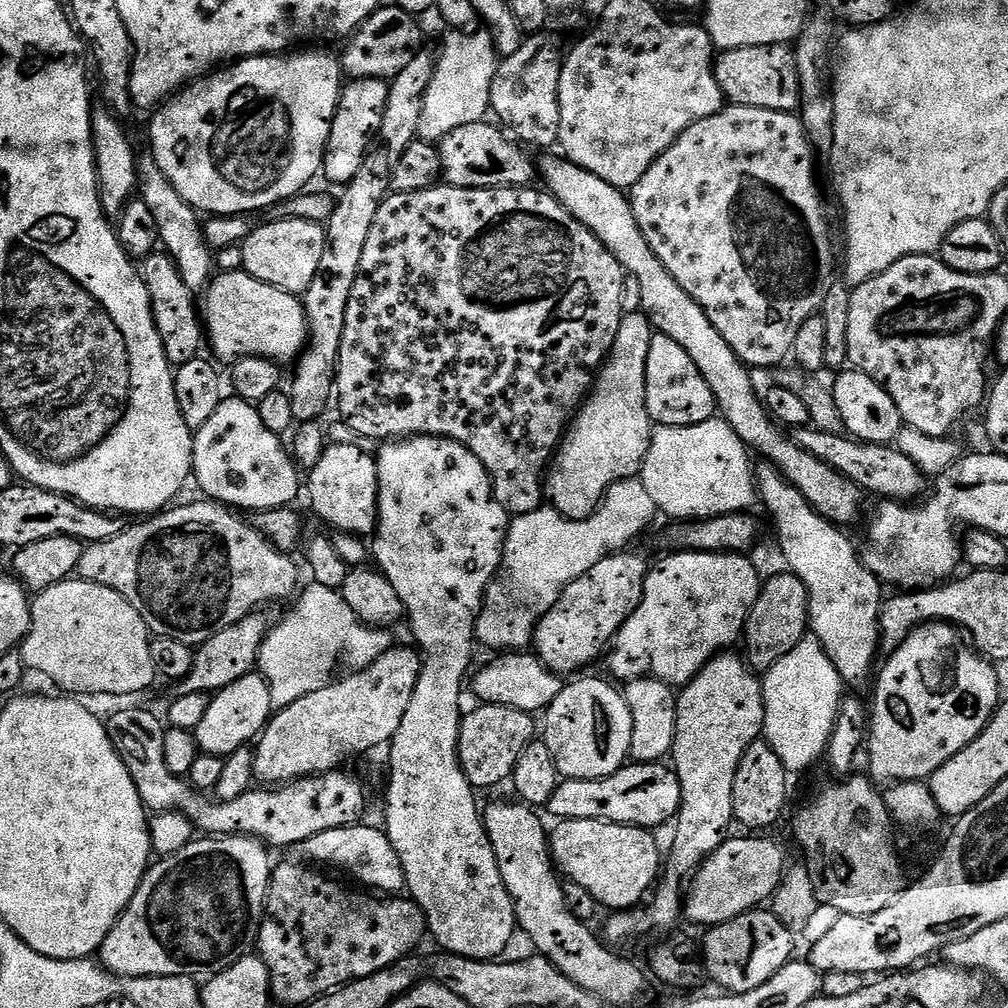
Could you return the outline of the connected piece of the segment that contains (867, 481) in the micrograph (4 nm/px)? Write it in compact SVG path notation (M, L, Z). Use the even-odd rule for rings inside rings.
M815 426L795 429L794 439L798 447L814 454L814 458L826 462L826 466L854 481L865 493L873 492L874 495L880 496L876 498L883 498L888 502L912 502L925 495L926 475L896 446L866 444L847 434L822 432Z

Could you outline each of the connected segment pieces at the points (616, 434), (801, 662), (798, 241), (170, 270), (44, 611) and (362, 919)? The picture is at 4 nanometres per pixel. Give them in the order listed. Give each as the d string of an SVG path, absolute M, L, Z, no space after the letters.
M625 311L618 338L604 361L588 394L556 449L544 478L544 499L567 520L585 520L604 501L612 485L639 477L644 459L650 450L654 421L646 406L646 358L650 358L650 342L654 335L652 323L643 311Z
M804 636L786 658L778 658L768 672L763 673L764 730L763 739L782 758L789 774L804 772L816 759L828 751L828 743L836 725L836 715L842 699L842 681L831 664L823 646L815 636Z
M732 104L726 106L718 114L710 118L702 118L702 122L694 122L681 134L674 143L665 150L660 157L653 162L650 170L642 174L642 178L630 189L630 199L634 218L646 238L650 242L650 250L670 270L670 274L702 306L706 318L726 338L730 350L738 354L742 363L749 369L772 368L785 363L784 359L792 356L794 338L798 338L798 330L802 330L802 322L806 322L821 311L823 300L830 290L833 281L838 276L838 264L836 268L836 244L832 241L832 228L828 225L828 212L824 209L824 200L820 197L820 184L816 181L816 160L814 149L806 130L802 126L799 115L791 112L779 112L778 110L758 110L754 106L742 106Z
M157 250L144 257L139 265L140 277L144 279L146 290L150 294L152 313L162 346L166 350L169 364L179 366L197 359L201 355L200 347L206 344L206 328L202 323L202 312L196 309L197 293L182 282L182 274L171 256L163 250Z
M69 578L33 599L32 625L22 651L31 671L41 672L65 693L136 696L158 680L150 658L152 642L142 614L122 594L89 580Z
M277 863L273 867L268 901L264 907L264 920L260 923L260 936L256 939L258 955L266 962L272 987L271 999L275 1003L277 1000L280 1004L307 1006L310 1001L326 996L337 988L343 988L352 980L361 980L378 970L397 964L405 956L415 953L416 943L426 936L424 911L415 900L381 898L355 887L343 888L338 881L323 876L320 873L323 871L307 863L287 863Z

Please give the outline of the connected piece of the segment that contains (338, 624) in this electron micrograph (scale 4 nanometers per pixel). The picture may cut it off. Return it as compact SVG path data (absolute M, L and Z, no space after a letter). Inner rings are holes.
M309 583L309 588L295 597L292 609L281 618L280 624L276 623L269 629L268 636L260 643L260 653L256 659L256 668L259 675L264 677L270 690L273 709L279 710L298 702L298 698L306 698L306 694L314 694L314 690L322 690L332 683L336 672L340 668L340 660L348 670L359 670L370 666L374 658L386 654L388 648L393 647L393 633L382 628L371 628L364 624L346 606L343 591Z

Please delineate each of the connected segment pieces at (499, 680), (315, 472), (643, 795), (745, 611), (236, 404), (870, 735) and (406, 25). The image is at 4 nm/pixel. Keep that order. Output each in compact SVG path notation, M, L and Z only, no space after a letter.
M508 650L497 656L500 657L490 661L476 677L471 677L470 692L477 696L480 704L510 706L514 710L540 714L550 707L564 688L565 681L560 673L551 672L531 651Z
M332 444L325 447L321 458L314 465L306 476L306 496L312 503L312 508L340 534L349 536L359 536L368 538L376 531L376 519L378 519L378 466L376 465L376 456L368 453L366 449L359 448L356 444Z
M625 763L623 768L606 778L561 779L546 812L562 820L601 820L611 824L629 824L635 828L656 830L659 824L675 821L682 802L682 786L667 763Z
M676 550L665 560L653 563L642 590L642 602L632 609L628 620L618 630L618 634L606 652L608 668L620 682L629 680L661 680L664 684L683 686L715 656L731 649L732 643L741 639L748 615L760 593L761 578L755 572L747 555L734 552L690 552Z
M229 398L221 399L218 410L214 410L214 414L207 420L206 426L195 429L192 438L192 476L194 480L200 483L200 488L207 499L217 503L225 505L233 510L243 510L245 513L251 514L253 512L269 512L275 508L287 508L289 506L295 505L297 502L296 495L301 495L302 492L302 476L296 473L298 471L298 464L293 457L293 453L289 451L286 447L284 449L284 440L281 437L275 436L270 430L266 430L266 425L262 422L260 417L260 409L255 403L249 402L247 400L242 400L239 398Z
M943 622L923 624L922 627L915 628L894 651L887 653L886 659L888 661L882 666L880 664L878 668L880 677L876 680L876 697L873 698L872 704L870 700L870 727L866 732L866 756L868 752L869 768L867 771L870 773L871 779L876 782L881 782L880 780L924 782L934 774L934 770L938 770L938 766L942 766L947 760L954 758L954 754L958 754L958 750L970 746L970 742L974 742L974 738L978 738L978 734L982 734L982 730L1000 707L1002 697L1000 697L1000 676L996 673L997 665L988 657L980 655L975 647L965 639L959 628Z
M395 4L382 6L349 37L349 44L340 56L343 73L352 80L391 80L401 73L424 46L422 30L416 20L417 17L413 13Z

